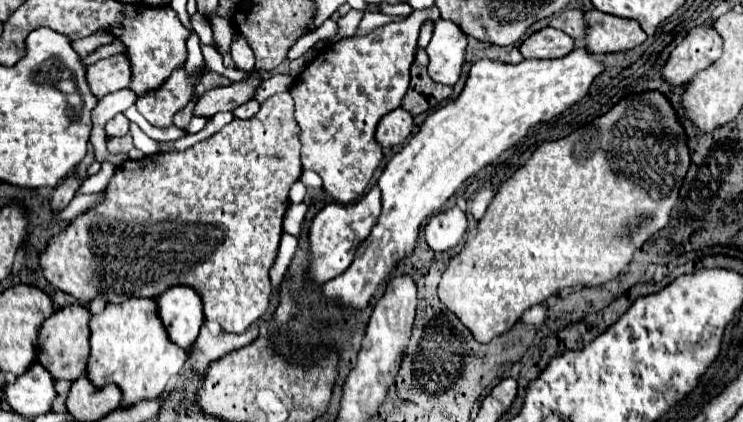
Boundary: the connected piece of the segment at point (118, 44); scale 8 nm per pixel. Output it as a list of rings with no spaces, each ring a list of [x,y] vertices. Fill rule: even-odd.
[[[115,40],[115,42],[111,42],[111,44],[107,44],[107,46],[101,46],[97,52],[89,54],[89,56],[85,58],[85,62],[87,62],[87,64],[93,64],[95,60],[101,60],[101,58],[107,58],[107,56],[113,56],[113,54],[125,54],[125,52],[127,52],[127,46],[125,46],[121,40]]]

